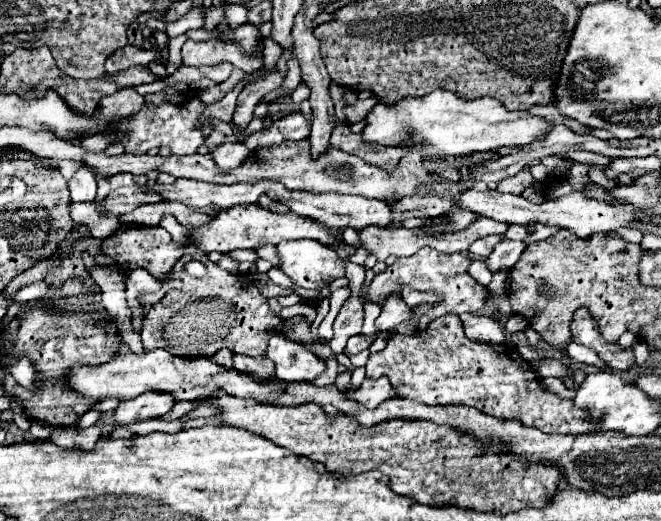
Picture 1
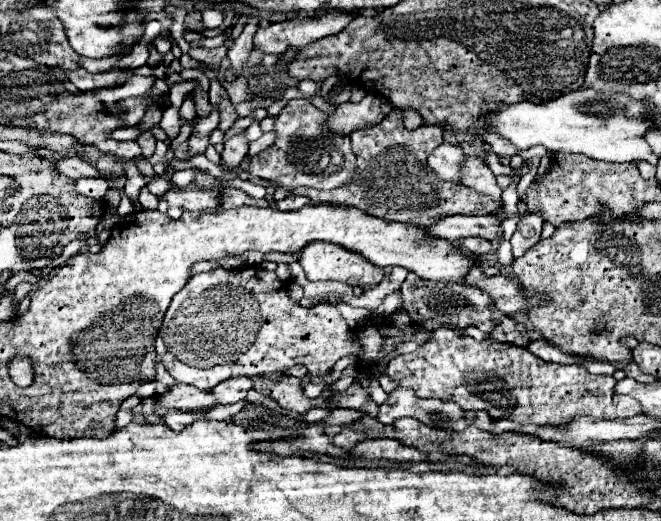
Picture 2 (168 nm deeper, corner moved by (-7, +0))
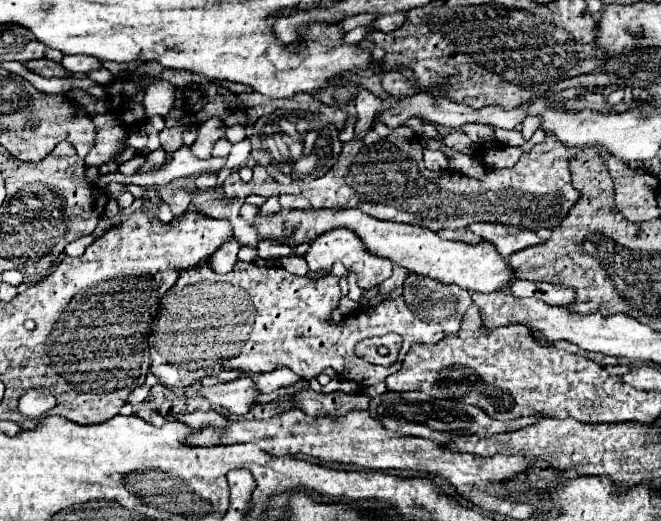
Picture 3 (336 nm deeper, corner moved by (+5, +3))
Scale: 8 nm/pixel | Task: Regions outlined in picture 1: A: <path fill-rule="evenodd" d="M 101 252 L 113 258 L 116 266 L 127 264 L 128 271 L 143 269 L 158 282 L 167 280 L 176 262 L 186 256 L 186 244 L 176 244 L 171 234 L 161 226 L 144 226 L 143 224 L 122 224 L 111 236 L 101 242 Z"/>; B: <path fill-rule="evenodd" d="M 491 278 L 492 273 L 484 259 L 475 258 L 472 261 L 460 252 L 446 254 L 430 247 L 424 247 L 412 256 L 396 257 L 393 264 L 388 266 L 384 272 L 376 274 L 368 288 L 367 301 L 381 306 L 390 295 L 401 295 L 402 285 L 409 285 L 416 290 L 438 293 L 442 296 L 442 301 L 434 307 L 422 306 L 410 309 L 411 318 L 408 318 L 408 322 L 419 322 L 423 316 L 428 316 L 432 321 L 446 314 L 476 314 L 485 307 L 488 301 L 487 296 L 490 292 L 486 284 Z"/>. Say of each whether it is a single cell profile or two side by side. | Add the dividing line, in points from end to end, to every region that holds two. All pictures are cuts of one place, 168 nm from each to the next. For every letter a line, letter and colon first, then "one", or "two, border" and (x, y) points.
A: one
B: two, border (471, 260), (467, 271), (479, 282), (485, 284)

